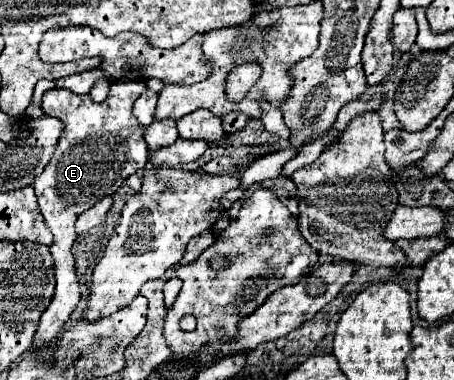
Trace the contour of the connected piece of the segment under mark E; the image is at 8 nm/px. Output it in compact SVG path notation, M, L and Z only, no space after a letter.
M113 81L107 99L101 101L101 103L95 103L91 99L91 95L75 95L75 93L71 93L67 89L51 89L51 91L45 91L43 93L41 107L43 107L45 115L63 121L63 133L61 133L61 137L57 141L57 147L53 151L51 161L45 165L43 173L33 183L35 193L37 193L37 199L39 199L41 215L43 215L45 223L47 223L47 227L53 233L53 245L49 249L51 249L51 255L53 255L53 261L55 261L55 279L57 279L57 287L55 287L55 295L51 299L51 305L43 313L43 317L39 321L39 329L37 329L37 333L33 337L35 351L45 349L45 347L51 349L51 351L55 349L59 331L63 329L63 325L67 323L69 315L75 311L75 307L77 307L77 303L81 299L79 281L75 277L75 259L73 259L73 253L71 253L71 245L73 245L73 241L77 237L75 227L73 227L75 219L85 209L89 209L97 201L101 201L103 197L113 195L133 173L145 169L145 165L149 161L149 149L147 149L145 139L143 139L143 131L145 129L139 125L139 121L135 121L135 115L131 111L135 99L145 89L147 89L147 85L143 81Z

